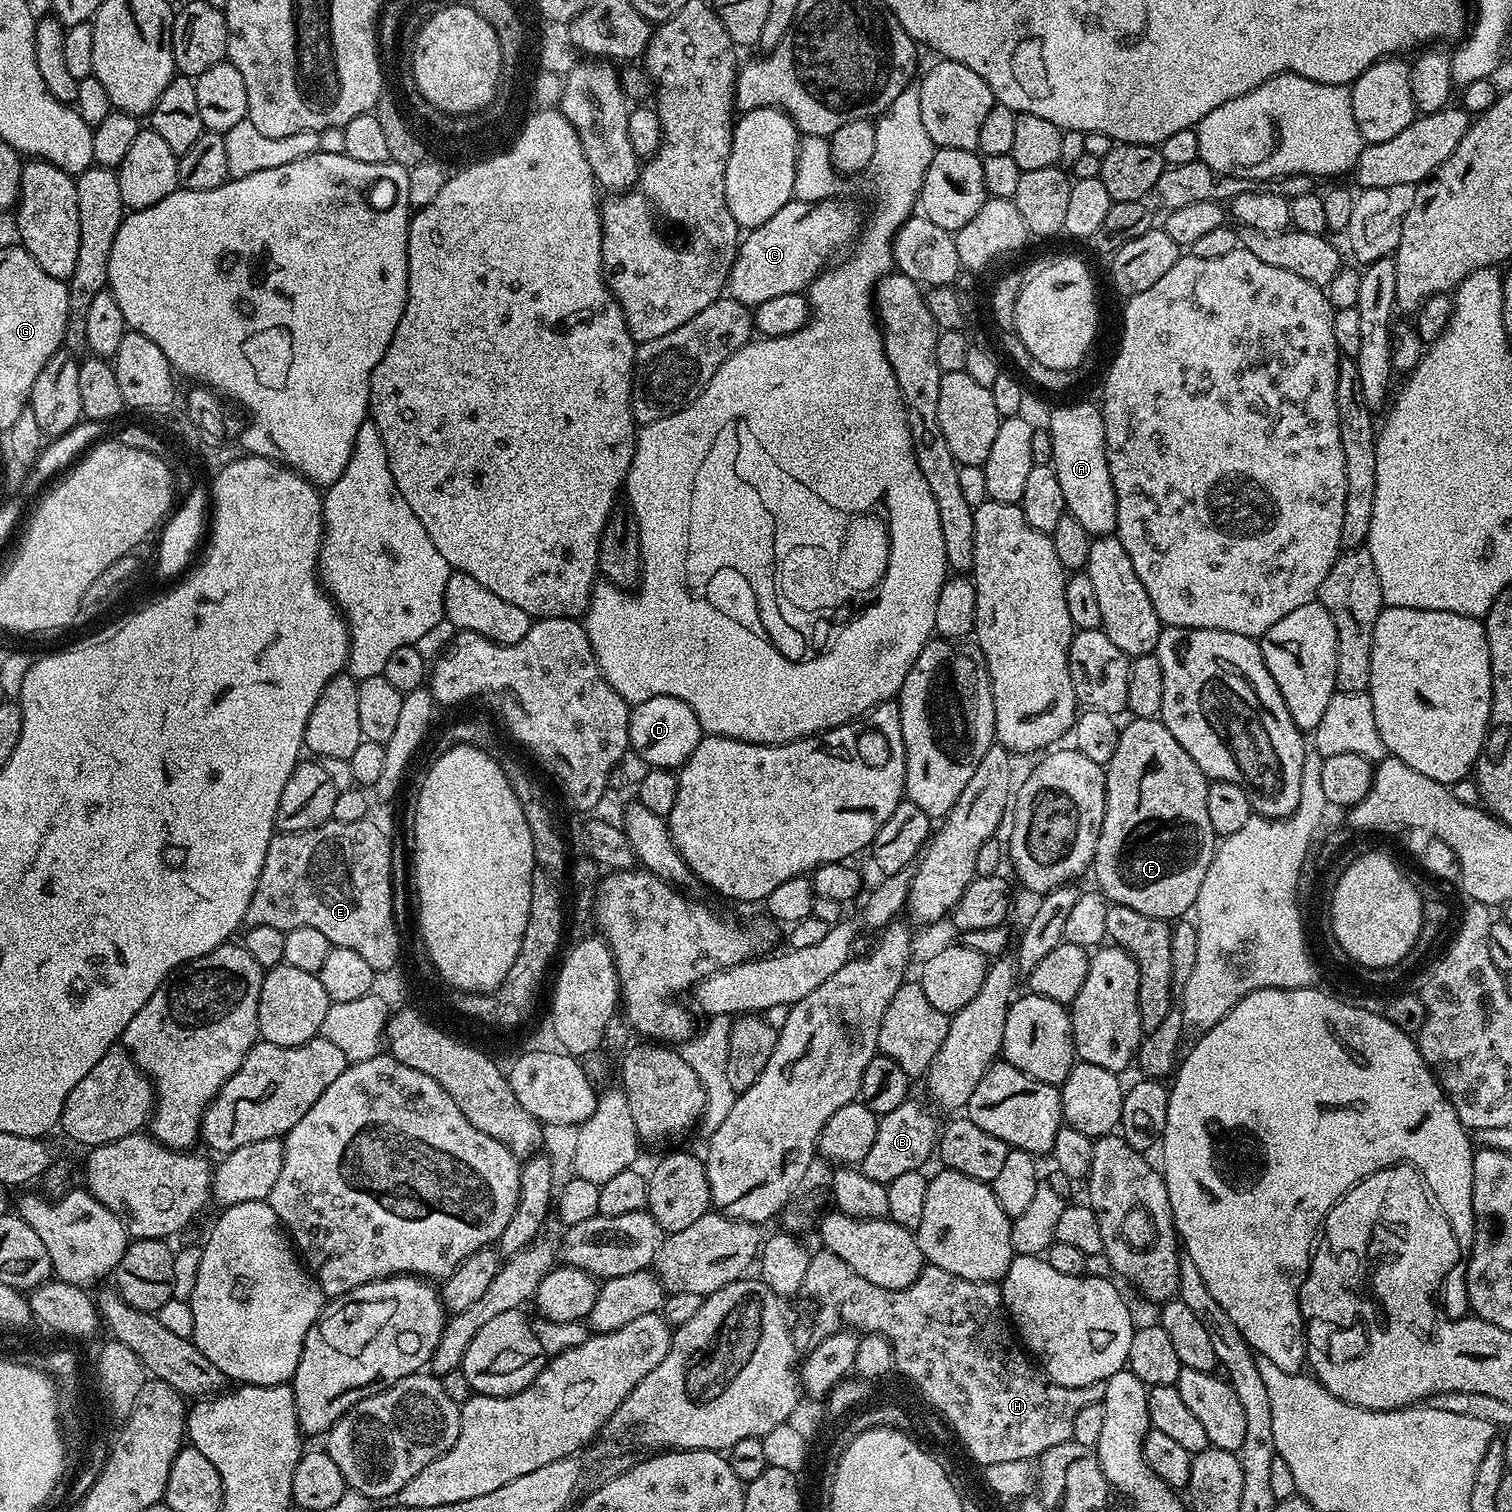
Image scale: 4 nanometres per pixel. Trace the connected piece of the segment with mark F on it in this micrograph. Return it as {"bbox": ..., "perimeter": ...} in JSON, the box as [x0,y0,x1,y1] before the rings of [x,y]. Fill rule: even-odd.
{"bbox":[1091,718,1218,922],"perimeter":[[[1132,718],[1129,721],[1128,725],[1125,723],[1121,727],[1118,750],[1114,750],[1114,758],[1110,758],[1110,762],[1106,765],[1104,817],[1102,818],[1102,830],[1098,834],[1098,846],[1092,859],[1091,871],[1096,872],[1095,887],[1103,892],[1112,904],[1130,906],[1130,910],[1138,910],[1138,914],[1146,914],[1150,918],[1158,918],[1165,922],[1175,922],[1187,917],[1195,909],[1198,890],[1202,890],[1202,878],[1206,878],[1206,870],[1210,870],[1212,855],[1216,853],[1218,837],[1214,826],[1210,826],[1210,814],[1206,811],[1206,790],[1210,781],[1198,766],[1198,762],[1194,762],[1194,758],[1190,758],[1190,754],[1186,754],[1186,750],[1178,746],[1178,738],[1174,738],[1174,734],[1170,734],[1170,730],[1166,730],[1166,726],[1159,719]]]}

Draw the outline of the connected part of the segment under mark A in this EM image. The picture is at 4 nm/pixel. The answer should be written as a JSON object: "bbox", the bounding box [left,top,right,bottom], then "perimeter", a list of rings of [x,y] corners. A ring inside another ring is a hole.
{"bbox":[1046,404,1116,538],"perimeter":[[[1064,404],[1053,410],[1046,427],[1054,442],[1051,465],[1062,485],[1067,515],[1078,518],[1079,524],[1093,538],[1113,535],[1116,531],[1116,495],[1106,458],[1103,411],[1092,404]]]}

